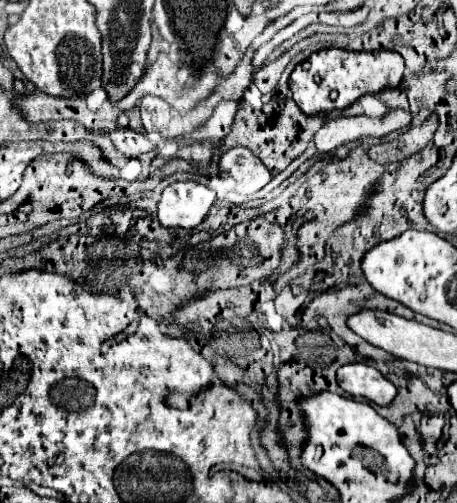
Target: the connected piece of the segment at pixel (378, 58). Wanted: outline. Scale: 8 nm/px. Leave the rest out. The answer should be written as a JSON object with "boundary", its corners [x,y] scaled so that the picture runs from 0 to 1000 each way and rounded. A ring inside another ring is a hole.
{"boundary":[[[705,97],[678,109],[678,137],[661,137],[656,129],[635,149],[635,181],[639,197],[656,217],[674,229],[718,225],[731,217],[757,217],[792,189],[832,185],[840,177],[862,177],[880,161],[884,117],[862,101],[818,101],[818,105],[783,105],[753,97]],[[722,181],[740,181],[735,201],[722,197]]]}

